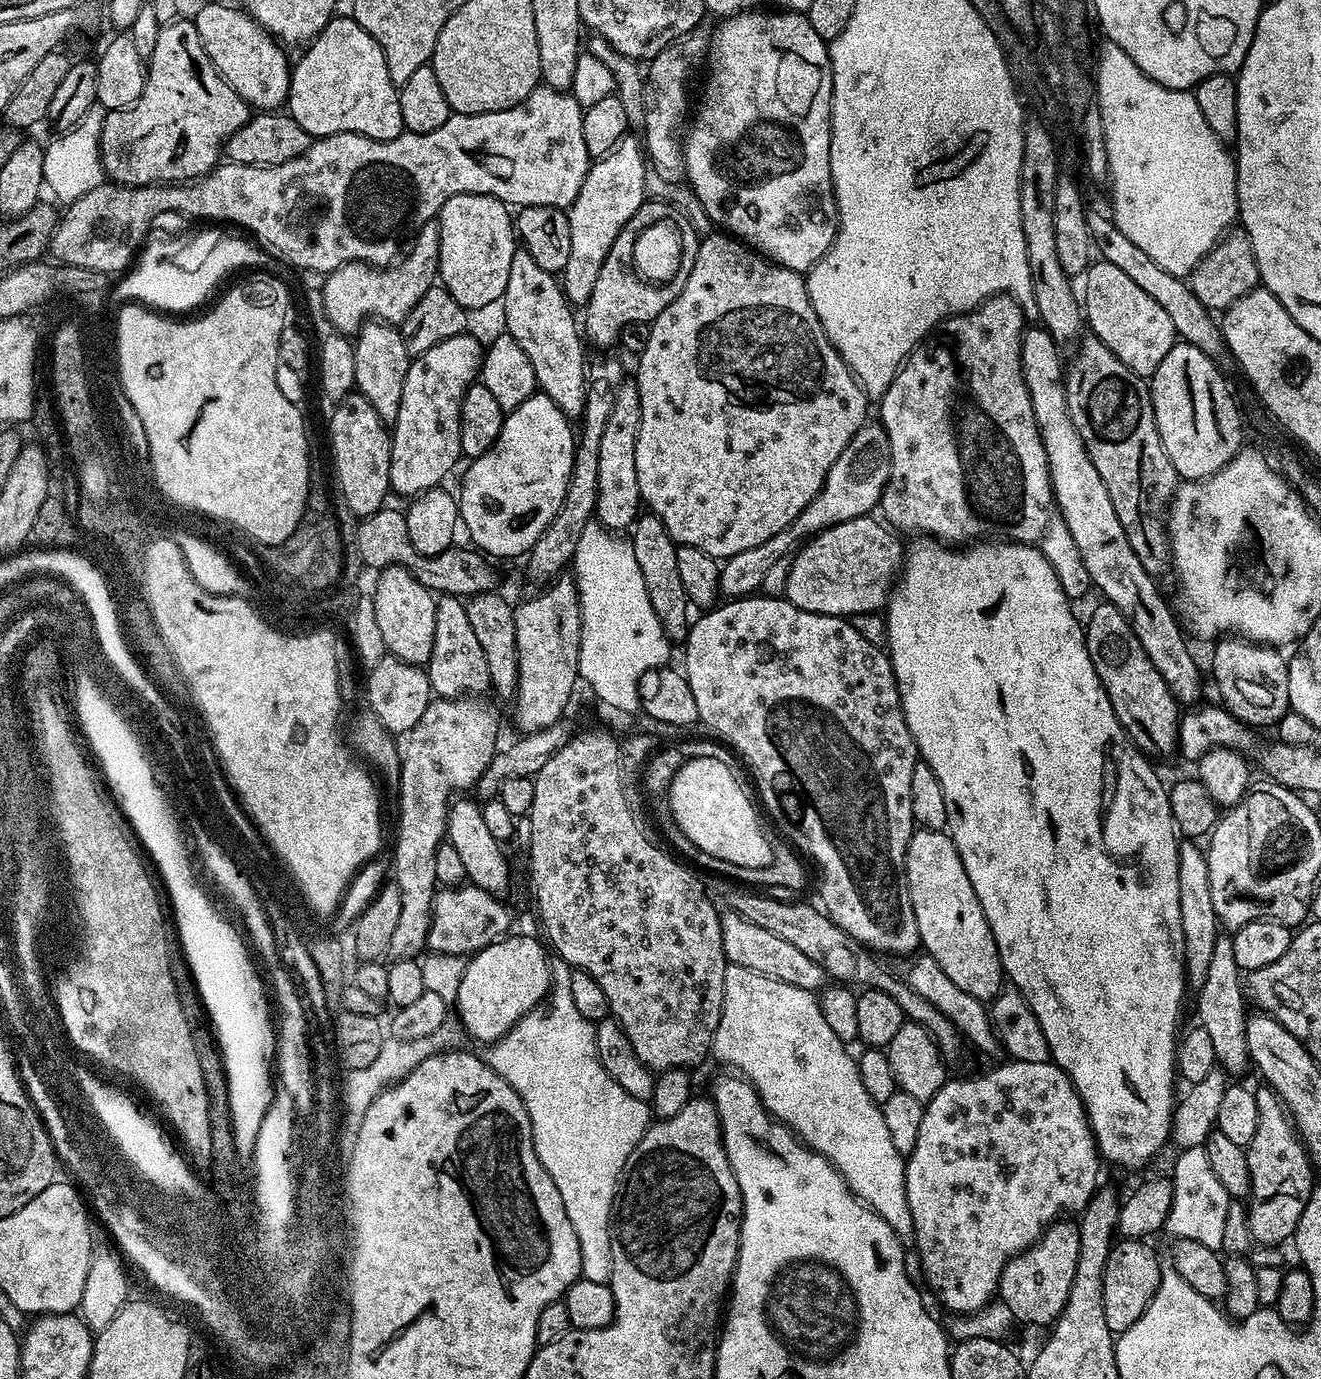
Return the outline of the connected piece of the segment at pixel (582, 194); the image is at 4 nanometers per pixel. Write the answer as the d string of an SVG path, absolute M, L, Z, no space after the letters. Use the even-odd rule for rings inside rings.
M632 134L625 135L604 156L589 167L586 182L578 190L571 208L567 209L570 222L570 258L562 273L562 287L568 303L573 306L587 305L590 294L594 294L594 282L602 271L602 262L610 254L610 246L620 231L634 218L634 214L646 203L646 178L650 171L646 159L646 148Z

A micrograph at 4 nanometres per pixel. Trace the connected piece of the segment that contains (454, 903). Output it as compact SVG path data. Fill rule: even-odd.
M470 883L441 887L432 903L432 925L428 931L427 951L441 956L464 958L496 943L511 929L508 927L512 924L512 912L504 902L501 897Z

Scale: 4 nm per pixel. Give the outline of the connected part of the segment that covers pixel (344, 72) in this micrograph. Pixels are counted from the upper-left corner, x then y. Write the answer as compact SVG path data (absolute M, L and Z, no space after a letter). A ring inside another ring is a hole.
M333 15L326 27L307 45L300 56L300 61L291 65L289 92L286 101L286 112L306 130L309 136L319 138L333 136L343 132L353 132L371 140L393 140L404 135L406 129L402 122L402 106L398 85L390 78L386 70L386 58L382 46L358 26L351 15Z

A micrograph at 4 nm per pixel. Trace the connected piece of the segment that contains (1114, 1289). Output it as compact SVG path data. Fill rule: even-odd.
M1120 1238L1113 1243L1108 1255L1104 1267L1104 1309L1106 1326L1110 1326L1113 1334L1125 1332L1130 1326L1134 1326L1134 1322L1142 1318L1146 1306L1158 1290L1162 1263L1148 1244L1151 1243Z

